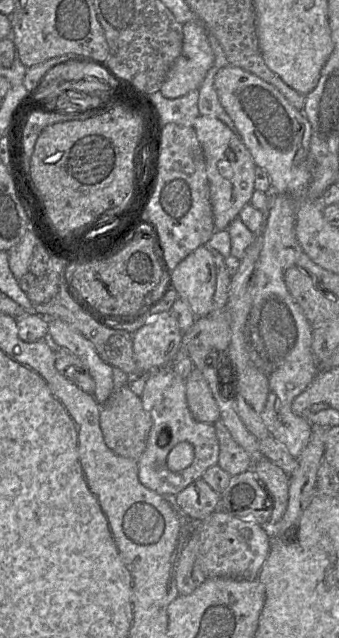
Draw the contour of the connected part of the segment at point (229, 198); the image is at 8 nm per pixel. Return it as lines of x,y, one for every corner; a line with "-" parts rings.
199,115
194,121
193,128
205,157
214,228
215,231
222,231
227,229
229,224
239,216
241,209
250,203
255,191
256,164
240,136
237,136
221,120

